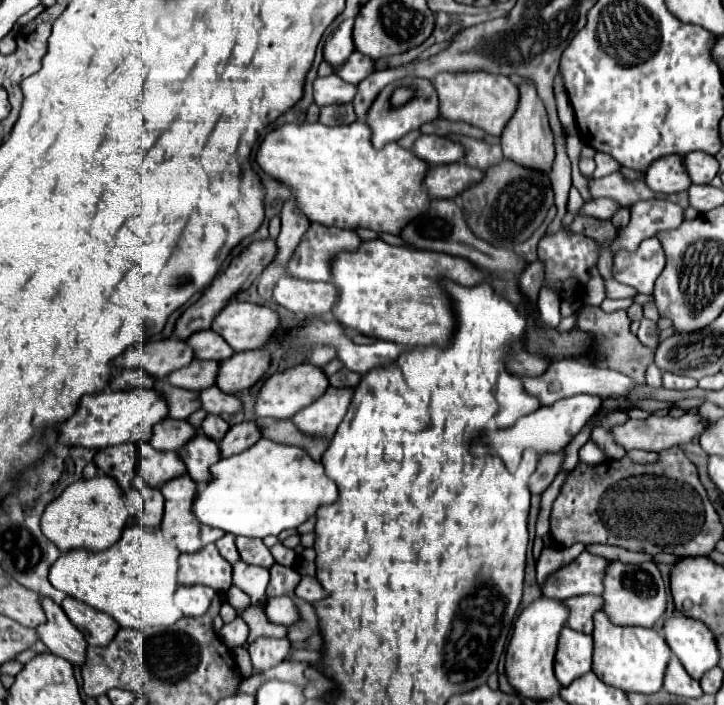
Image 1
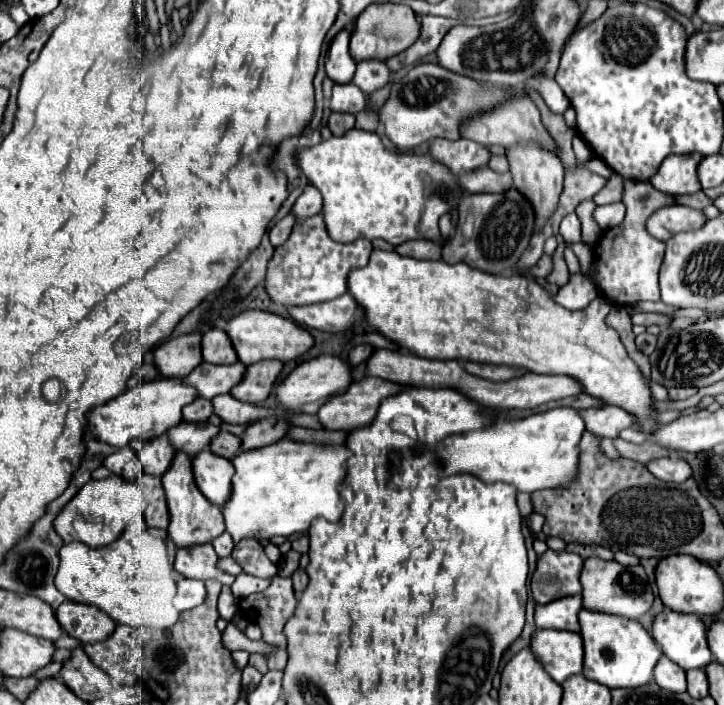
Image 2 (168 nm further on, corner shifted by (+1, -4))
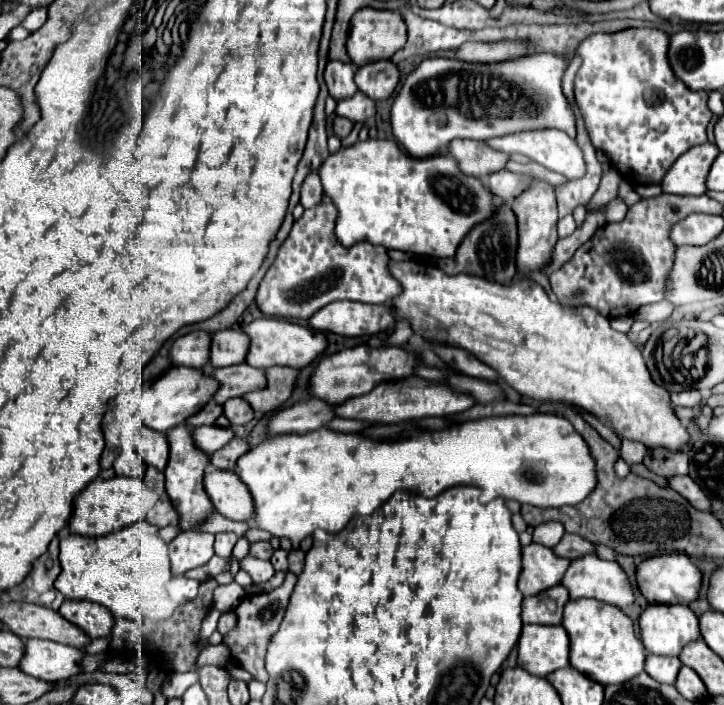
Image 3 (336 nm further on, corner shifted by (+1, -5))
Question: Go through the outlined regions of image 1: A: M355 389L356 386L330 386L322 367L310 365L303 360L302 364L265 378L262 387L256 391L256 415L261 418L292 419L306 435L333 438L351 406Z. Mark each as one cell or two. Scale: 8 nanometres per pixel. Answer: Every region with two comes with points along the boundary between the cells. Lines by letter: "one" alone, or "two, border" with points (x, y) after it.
A: two, border (329, 385), (317, 398), (299, 410), (292, 418)

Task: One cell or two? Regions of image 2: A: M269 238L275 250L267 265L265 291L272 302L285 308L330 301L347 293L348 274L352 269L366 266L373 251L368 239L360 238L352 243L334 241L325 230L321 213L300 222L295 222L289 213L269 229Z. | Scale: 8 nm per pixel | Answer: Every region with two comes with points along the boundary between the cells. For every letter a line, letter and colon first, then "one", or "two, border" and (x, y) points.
A: two, border (295, 222), (291, 228), (291, 233), (275, 248)

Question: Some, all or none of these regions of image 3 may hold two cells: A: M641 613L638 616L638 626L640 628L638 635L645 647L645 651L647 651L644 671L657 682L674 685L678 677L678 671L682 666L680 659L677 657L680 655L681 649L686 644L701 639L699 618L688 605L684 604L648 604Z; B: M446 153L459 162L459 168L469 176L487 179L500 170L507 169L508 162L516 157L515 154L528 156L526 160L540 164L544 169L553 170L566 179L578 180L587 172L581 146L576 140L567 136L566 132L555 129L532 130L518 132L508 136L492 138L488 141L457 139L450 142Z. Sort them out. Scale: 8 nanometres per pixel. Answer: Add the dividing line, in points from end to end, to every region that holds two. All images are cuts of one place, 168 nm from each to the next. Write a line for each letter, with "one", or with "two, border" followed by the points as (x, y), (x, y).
A: two, border (647, 653), (674, 655), (676, 657)
B: two, border (485, 142), (499, 150), (513, 156)

